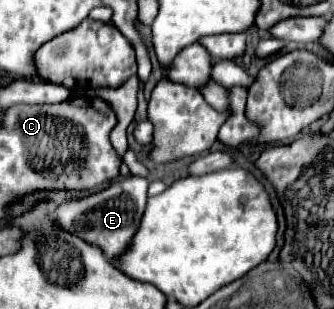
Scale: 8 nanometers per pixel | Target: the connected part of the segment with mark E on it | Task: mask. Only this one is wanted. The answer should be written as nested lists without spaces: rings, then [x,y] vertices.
[[[129,176],[125,180],[113,182],[107,190],[99,194],[91,194],[79,200],[69,200],[55,210],[51,210],[51,218],[55,226],[61,230],[67,230],[69,234],[75,234],[77,238],[83,238],[87,244],[97,244],[103,254],[117,264],[119,256],[127,252],[127,246],[131,246],[131,236],[135,236],[135,230],[139,230],[139,222],[143,218],[145,202],[147,202],[147,186],[149,180],[141,176]]]

